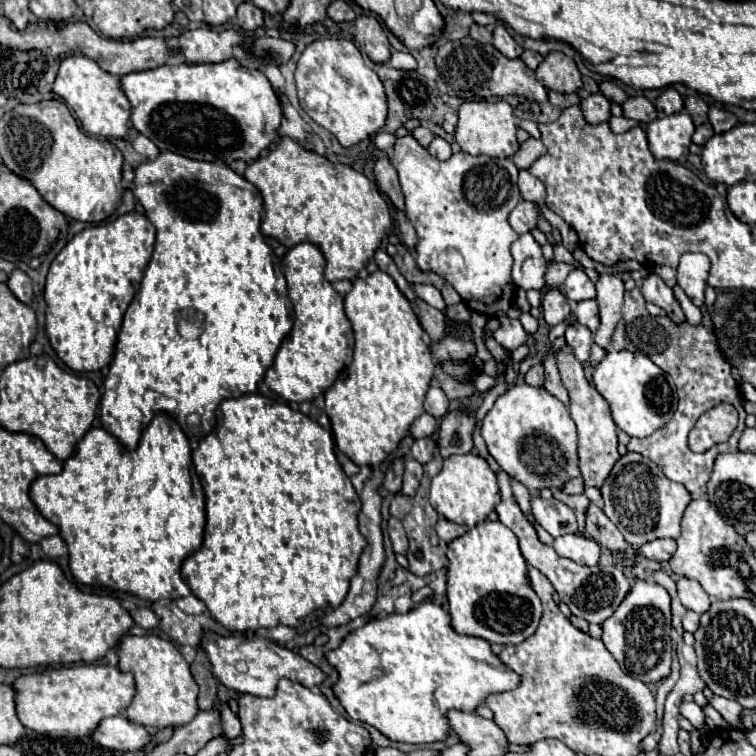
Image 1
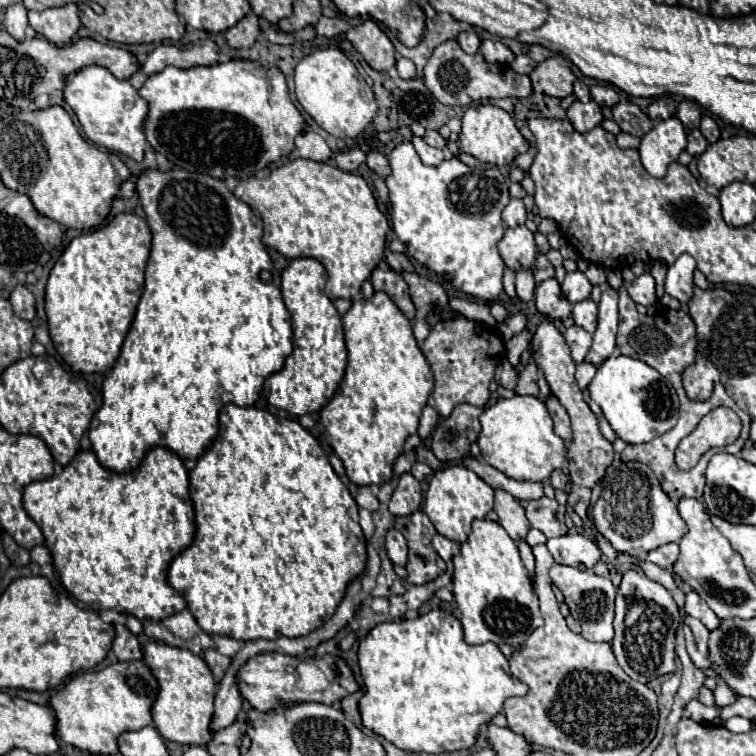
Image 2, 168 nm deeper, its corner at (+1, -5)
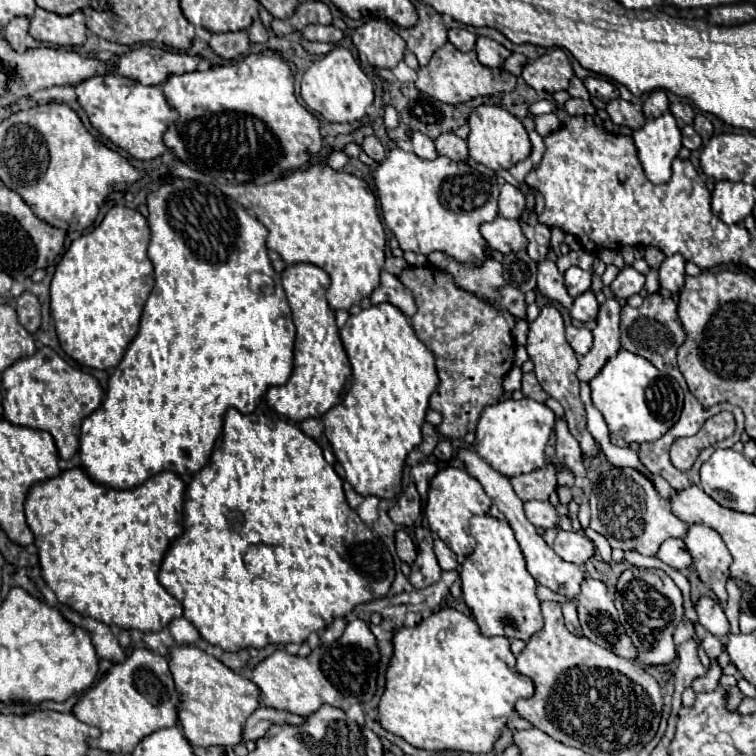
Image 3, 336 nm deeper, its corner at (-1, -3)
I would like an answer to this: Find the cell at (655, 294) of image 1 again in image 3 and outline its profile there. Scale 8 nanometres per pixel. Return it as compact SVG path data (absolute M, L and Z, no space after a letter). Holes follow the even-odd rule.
M632 267L622 269L616 279L610 283L610 289L614 293L616 299L628 299L634 293L640 293L640 289L644 287L644 275L638 273Z

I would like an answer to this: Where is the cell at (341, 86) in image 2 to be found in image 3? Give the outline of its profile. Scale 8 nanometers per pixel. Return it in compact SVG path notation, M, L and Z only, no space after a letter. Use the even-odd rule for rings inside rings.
M336 47L320 61L312 63L312 67L304 73L300 95L308 109L320 113L324 119L332 123L346 123L364 117L366 107L374 101L374 83L364 75L350 49Z

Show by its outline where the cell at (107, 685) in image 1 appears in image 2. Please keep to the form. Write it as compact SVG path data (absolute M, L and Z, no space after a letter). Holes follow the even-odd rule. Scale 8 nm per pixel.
M144 661L116 663L100 671L78 673L48 699L48 707L56 717L54 735L64 743L90 751L94 755L116 755L118 733L152 723L150 705L156 691L156 679L144 665Z

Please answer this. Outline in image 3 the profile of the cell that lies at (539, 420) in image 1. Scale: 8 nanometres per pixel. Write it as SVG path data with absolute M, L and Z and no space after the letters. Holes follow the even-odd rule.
M506 399L496 405L486 407L476 425L476 453L496 471L500 471L506 477L524 475L536 469L542 469L546 465L546 443L550 439L550 433L554 429L554 413L534 399Z

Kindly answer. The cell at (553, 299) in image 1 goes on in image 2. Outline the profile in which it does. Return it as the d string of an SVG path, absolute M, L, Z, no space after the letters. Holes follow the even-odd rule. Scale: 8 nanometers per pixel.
M548 279L542 285L538 285L534 293L534 301L536 301L536 309L550 319L564 321L572 313L572 303L562 295L556 279Z

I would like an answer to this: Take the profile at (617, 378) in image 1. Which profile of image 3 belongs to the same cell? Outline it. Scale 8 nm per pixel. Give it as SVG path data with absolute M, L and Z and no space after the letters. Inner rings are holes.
M620 349L620 353L604 365L604 369L590 381L592 403L602 413L610 433L632 443L646 443L660 439L678 419L684 405L680 385L658 371L648 359Z

